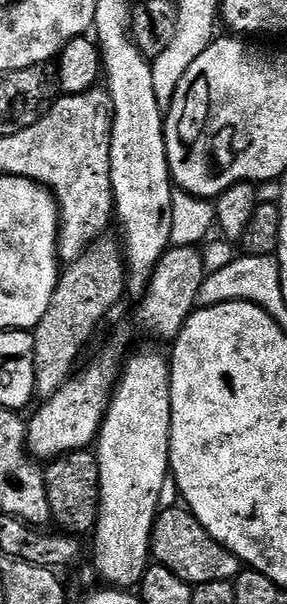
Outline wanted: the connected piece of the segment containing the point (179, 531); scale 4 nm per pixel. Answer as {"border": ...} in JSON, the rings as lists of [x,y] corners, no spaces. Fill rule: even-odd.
{"border":[[[164,507],[155,518],[155,525],[151,531],[151,556],[154,563],[165,566],[177,574],[189,585],[217,582],[218,580],[234,581],[241,571],[241,562],[225,545],[210,536],[197,522],[197,518],[186,507]]]}

